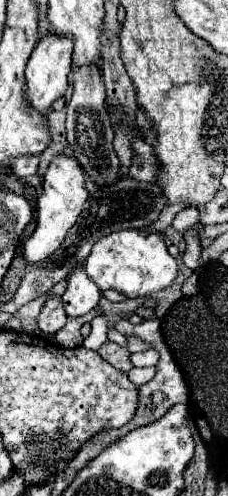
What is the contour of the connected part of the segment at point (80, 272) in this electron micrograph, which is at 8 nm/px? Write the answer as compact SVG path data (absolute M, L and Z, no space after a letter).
M77 265L67 277L67 289L63 293L63 309L69 317L79 317L97 307L101 299L99 287L89 279L83 265Z

